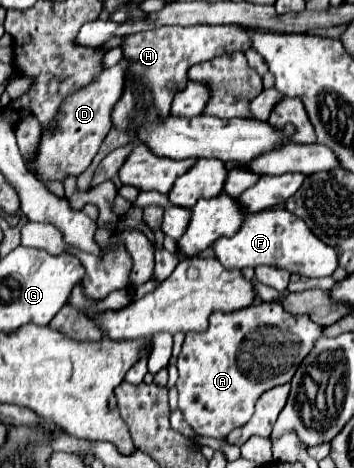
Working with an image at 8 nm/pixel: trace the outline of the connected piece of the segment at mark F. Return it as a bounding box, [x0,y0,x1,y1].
[214,207,338,277]

